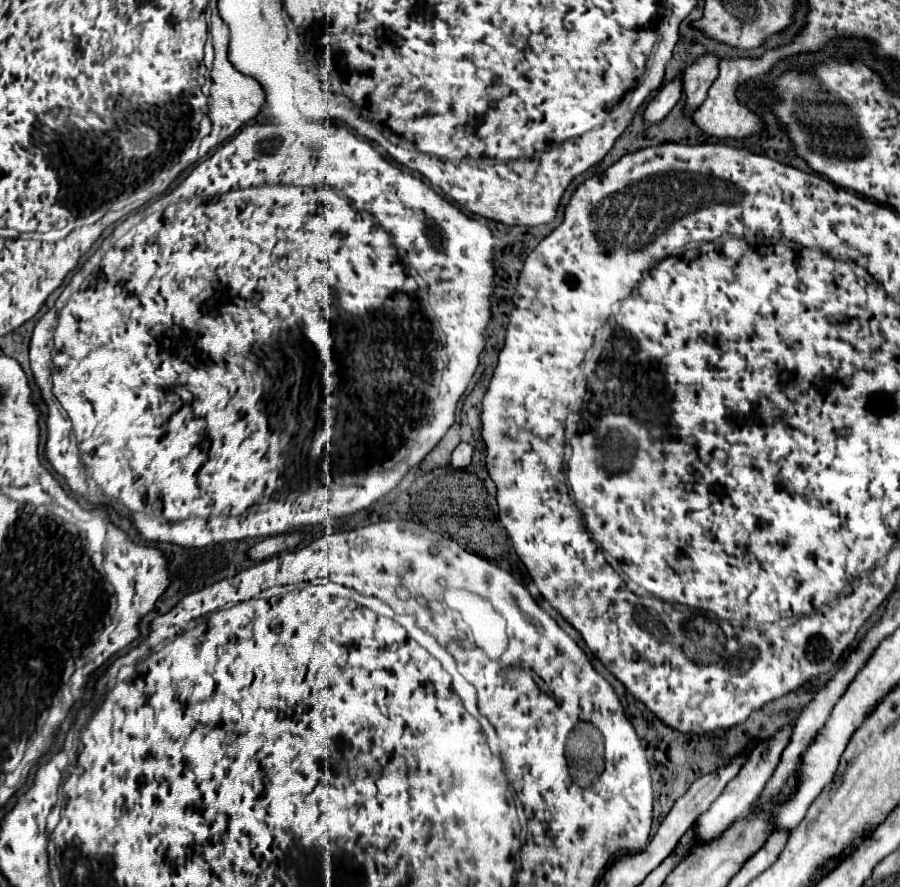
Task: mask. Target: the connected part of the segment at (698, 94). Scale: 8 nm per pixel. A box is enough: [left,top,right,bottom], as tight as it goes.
[684,55,718,115]

